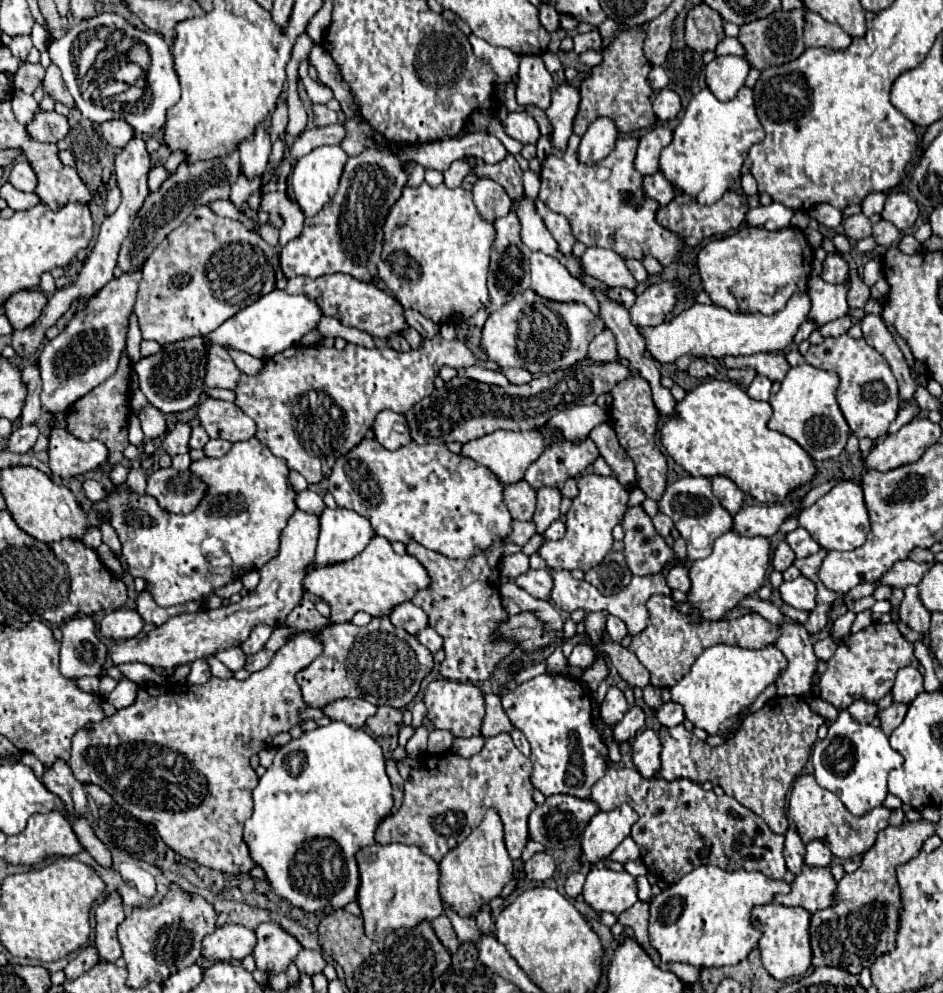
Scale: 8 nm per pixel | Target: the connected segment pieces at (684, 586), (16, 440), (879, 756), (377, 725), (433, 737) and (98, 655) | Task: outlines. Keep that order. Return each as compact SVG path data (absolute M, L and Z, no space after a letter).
M675 566L673 570L669 570L667 574L667 584L671 590L681 590L681 592L689 592L691 588L691 580L689 580L689 570L685 566Z
M35 424L19 426L13 436L9 438L9 450L11 452L29 452L39 438L39 428Z
M839 710L837 720L829 726L827 738L813 746L811 762L817 784L833 792L851 814L863 816L871 808L883 804L887 796L887 774L903 764L903 756L889 746L889 738L881 728L859 724L847 710Z
M379 706L377 714L367 718L365 726L377 736L397 736L403 728L403 712L393 706Z
M434 729L428 736L428 752L431 754L443 754L448 751L456 737L446 730Z
M77 616L63 624L61 672L67 678L97 676L105 666L107 646L97 636L93 616Z

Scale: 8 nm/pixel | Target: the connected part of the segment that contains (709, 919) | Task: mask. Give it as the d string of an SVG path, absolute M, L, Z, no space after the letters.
M699 866L693 872L685 874L677 884L665 888L659 896L651 900L651 918L649 918L649 942L659 952L661 962L687 962L699 968L711 966L729 966L737 964L759 944L761 930L751 922L751 912L755 906L773 902L775 894L789 894L791 884L785 880L773 880L763 872L747 870L723 870L719 866Z

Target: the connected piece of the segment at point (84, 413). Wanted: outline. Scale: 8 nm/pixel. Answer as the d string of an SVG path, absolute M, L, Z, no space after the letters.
M123 352L123 360L119 362L119 372L93 388L83 400L77 400L67 412L67 426L73 436L79 440L101 440L109 448L109 462L119 464L123 462L123 450L129 444L127 440L127 412L129 412L129 378L131 378L131 362Z

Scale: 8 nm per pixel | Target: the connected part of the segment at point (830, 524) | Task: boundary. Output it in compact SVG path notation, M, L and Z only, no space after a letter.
M843 480L835 484L813 506L805 508L797 516L797 520L799 520L799 526L809 530L811 536L819 542L819 546L825 550L855 550L865 542L865 536L869 532L869 516L863 504L861 486L851 480Z

